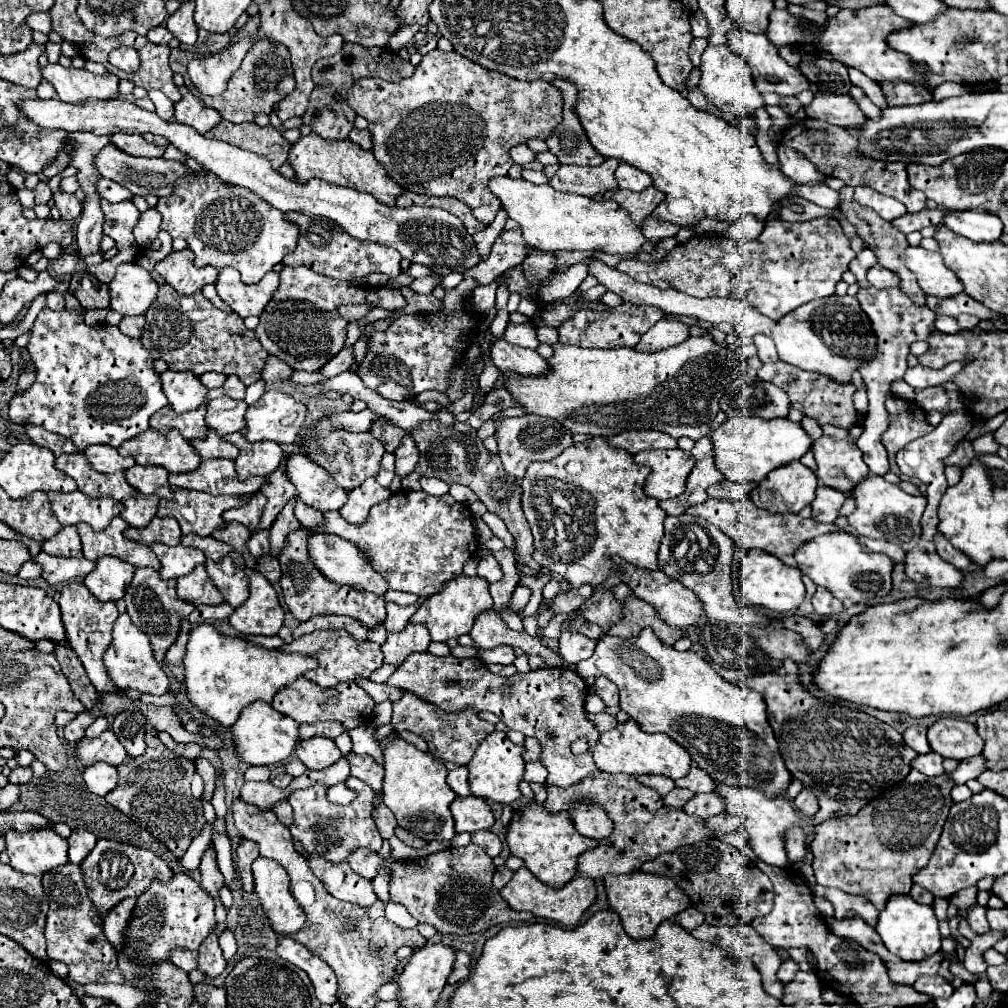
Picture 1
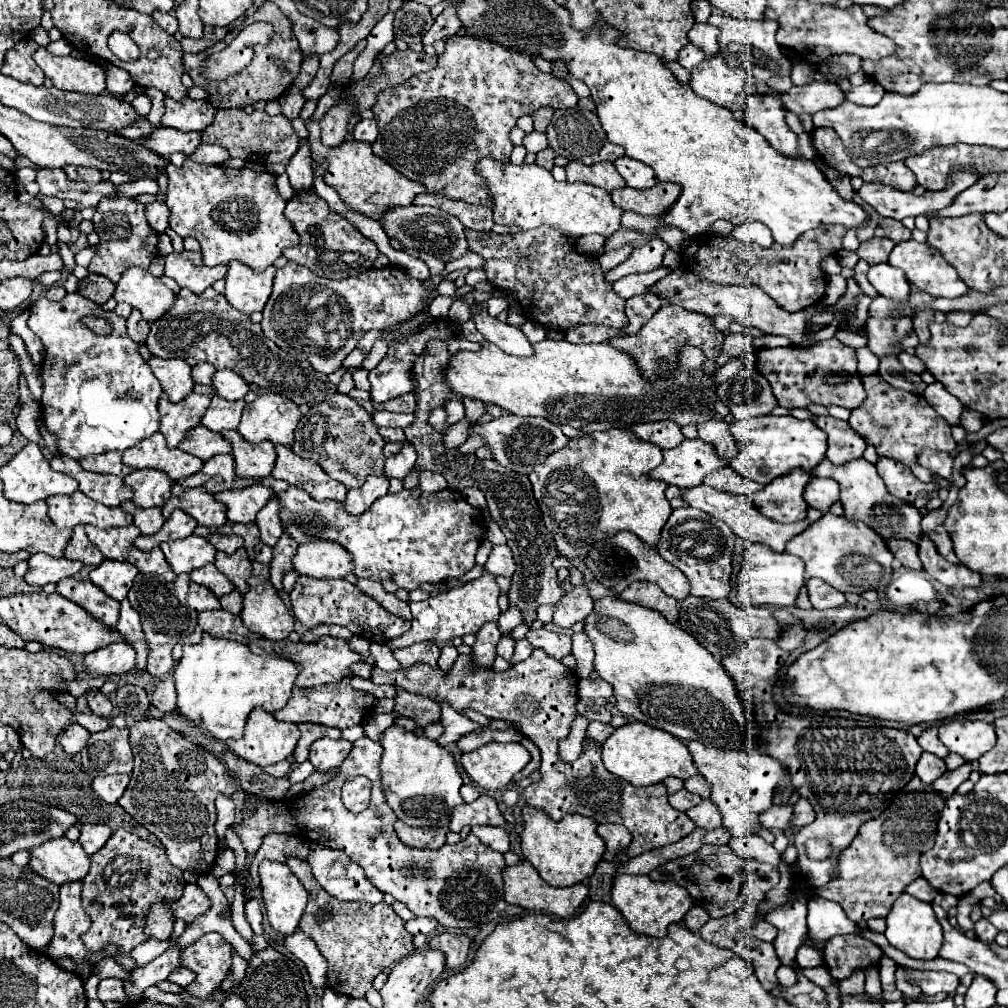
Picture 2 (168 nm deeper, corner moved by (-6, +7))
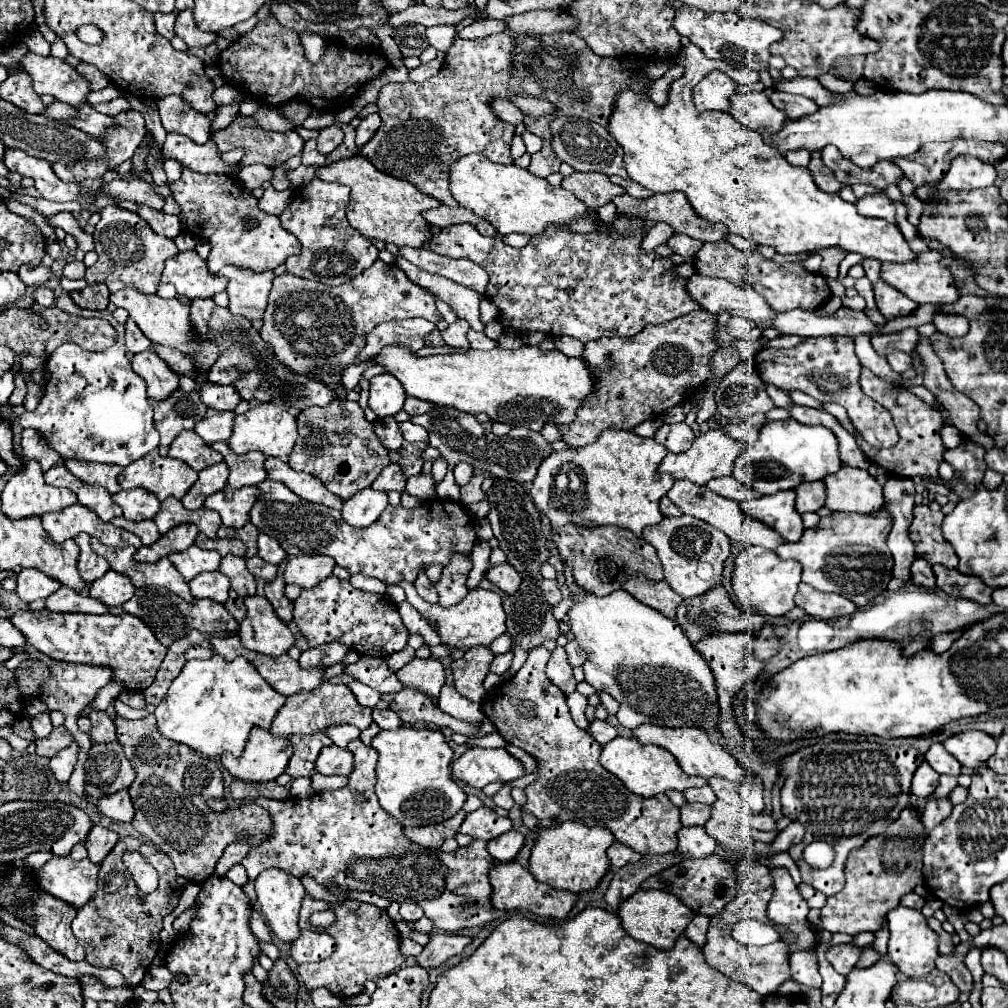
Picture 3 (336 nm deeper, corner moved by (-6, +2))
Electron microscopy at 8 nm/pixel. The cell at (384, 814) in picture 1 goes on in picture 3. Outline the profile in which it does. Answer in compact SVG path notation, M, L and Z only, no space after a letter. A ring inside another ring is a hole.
M359 739L351 741L347 749L355 755L355 769L349 775L347 785L337 791L317 793L309 799L291 797L285 801L265 797L259 797L255 801L209 801L209 807L215 811L247 803L257 803L269 811L273 821L269 839L261 841L259 845L241 841L249 847L247 857L241 861L241 865L247 869L247 875L251 879L257 879L263 869L279 867L287 873L293 873L295 877L309 873L321 885L333 881L349 889L373 891L389 901L417 903L423 909L425 917L431 919L437 929L447 933L481 927L503 917L505 911L497 911L491 905L493 889L489 883L489 869L495 861L487 853L485 841L475 839L471 845L459 847L455 853L433 851L411 843L401 833L399 821L383 811L377 803L377 795L373 791L377 783L377 751ZM355 791L365 793L367 801L363 805L355 805Z

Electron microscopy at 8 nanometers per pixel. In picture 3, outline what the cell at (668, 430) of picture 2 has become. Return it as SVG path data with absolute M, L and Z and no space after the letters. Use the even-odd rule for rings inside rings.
M675 423L675 425L663 425L655 431L653 439L661 445L667 447L671 453L681 453L687 451L695 439L693 429L687 423Z

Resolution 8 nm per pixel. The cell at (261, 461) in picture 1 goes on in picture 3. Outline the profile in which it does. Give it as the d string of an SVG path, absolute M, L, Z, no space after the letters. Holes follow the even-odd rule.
M217 441L211 445L213 449L217 449L225 463L229 465L229 481L227 485L233 487L233 489L239 489L243 485L259 485L261 481L267 479L267 473L265 473L265 467L263 467L263 461L265 461L265 455L263 453L247 453L247 455L235 455L231 449L229 449L229 443L225 441Z

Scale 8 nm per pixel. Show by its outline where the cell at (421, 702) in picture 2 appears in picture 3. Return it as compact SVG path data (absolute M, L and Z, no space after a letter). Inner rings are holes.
M401 689L395 695L383 695L383 699L389 701L391 709L401 717L403 723L423 721L439 727L449 727L453 732L463 735L476 734L481 728L481 724L468 724L441 711L429 697L413 689Z

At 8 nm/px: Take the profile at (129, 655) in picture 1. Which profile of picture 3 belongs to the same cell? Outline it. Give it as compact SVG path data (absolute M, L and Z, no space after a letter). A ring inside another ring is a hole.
M59 663L57 667L51 669L51 679L41 687L41 699L47 703L47 707L49 707L51 711L57 709L57 711L61 711L61 713L65 715L65 723L63 723L63 725L67 727L67 731L73 735L73 739L75 739L75 741L79 743L79 747L81 747L79 761L77 761L75 771L73 771L73 775L71 775L71 779L69 779L71 791L75 791L75 793L81 795L81 797L83 797L83 793L85 793L85 787L83 787L83 781L85 781L83 763L85 763L87 751L89 751L89 747L91 747L91 737L89 737L87 733L81 733L81 731L77 729L77 717L79 717L79 711L81 711L85 705L89 705L89 703L95 699L97 691L99 691L101 687L105 687L111 679L113 679L113 669L109 669L109 667Z

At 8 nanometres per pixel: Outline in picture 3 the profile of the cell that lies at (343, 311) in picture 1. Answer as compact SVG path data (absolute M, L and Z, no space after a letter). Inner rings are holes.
M381 373L371 379L371 395L369 407L375 411L377 417L395 415L403 409L405 391L401 391L401 383L391 373Z

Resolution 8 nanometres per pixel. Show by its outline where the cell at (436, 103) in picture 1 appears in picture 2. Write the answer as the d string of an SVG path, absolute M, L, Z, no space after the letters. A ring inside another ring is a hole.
M469 34L451 36L433 70L417 74L405 84L387 88L377 96L373 114L379 124L379 136L371 146L379 158L391 164L405 178L425 184L427 192L439 192L451 200L489 206L489 192L485 192L485 182L473 172L473 164L481 158L495 158L507 164L511 154L511 128L521 116L533 114L543 106L549 106L553 110L575 108L577 94L573 92L569 82L539 72L529 56L513 48L505 48L487 38L483 40Z

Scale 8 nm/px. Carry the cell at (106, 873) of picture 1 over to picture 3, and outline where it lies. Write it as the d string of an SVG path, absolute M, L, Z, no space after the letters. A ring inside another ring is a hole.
M123 837L117 841L115 849L101 861L99 865L99 879L97 879L97 893L91 901L77 911L73 919L73 935L77 943L85 949L91 965L99 967L113 967L125 975L131 985L139 985L149 969L153 957L159 951L159 931L163 917L169 915L181 895L181 885L177 883L177 873L171 859L157 847L139 841L137 837ZM137 851L141 853L159 873L159 887L153 893L141 893L137 883L133 881L131 873L123 865L123 853Z

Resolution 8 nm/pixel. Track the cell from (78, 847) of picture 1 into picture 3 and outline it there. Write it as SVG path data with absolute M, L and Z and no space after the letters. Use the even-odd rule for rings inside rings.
M93 827L89 831L89 837L85 839L85 847L89 851L89 861L93 863L101 863L105 859L105 855L115 847L117 843L117 833L105 829L105 827Z

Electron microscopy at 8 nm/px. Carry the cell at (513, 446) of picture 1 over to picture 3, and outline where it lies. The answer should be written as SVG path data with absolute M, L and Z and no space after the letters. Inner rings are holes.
M435 407L423 415L411 417L411 421L427 429L429 445L439 449L439 453L449 461L448 471L436 489L437 495L447 501L457 502L460 499L460 487L456 484L453 475L455 463L459 461L467 461L473 467L491 471L491 475L499 479L513 479L519 483L527 483L535 479L541 461L553 453L551 443L541 433L533 433L531 429L517 425L517 427L511 427L511 431L505 437L497 437L485 431L471 413L461 413L459 409Z

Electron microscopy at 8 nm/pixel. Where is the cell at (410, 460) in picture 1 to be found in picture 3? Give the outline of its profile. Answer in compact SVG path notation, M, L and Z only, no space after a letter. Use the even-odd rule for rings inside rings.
M391 463L381 471L381 475L373 481L371 487L379 489L379 491L399 491L401 493L405 489L405 483L407 483L407 479L403 475L403 467Z

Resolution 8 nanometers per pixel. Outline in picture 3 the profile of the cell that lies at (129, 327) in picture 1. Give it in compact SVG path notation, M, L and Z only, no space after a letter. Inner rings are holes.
M127 319L125 323L125 341L131 353L141 353L151 347L151 341L137 329L137 323L133 319Z

